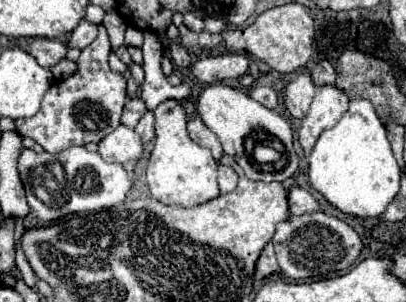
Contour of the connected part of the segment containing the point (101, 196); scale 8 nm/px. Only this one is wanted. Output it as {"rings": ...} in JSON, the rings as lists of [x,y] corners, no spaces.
{"rings":[[[71,146],[59,154],[37,154],[35,150],[23,148],[17,166],[21,182],[25,186],[29,208],[45,224],[51,224],[71,214],[105,210],[121,204],[129,188],[133,186],[133,178],[123,168],[123,164],[109,164],[97,152],[89,152],[85,146]]]}

